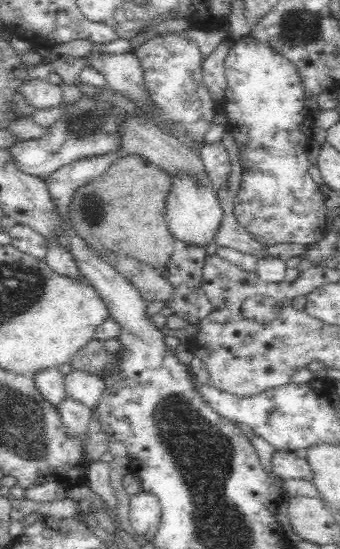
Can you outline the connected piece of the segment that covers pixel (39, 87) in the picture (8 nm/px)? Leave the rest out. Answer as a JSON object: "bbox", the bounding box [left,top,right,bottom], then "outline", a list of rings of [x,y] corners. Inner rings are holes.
{"bbox":[19,80,62,110],"outline":[[[28,80],[20,87],[19,92],[25,97],[26,102],[36,110],[56,109],[62,106],[62,89],[58,84],[47,80]]]}

